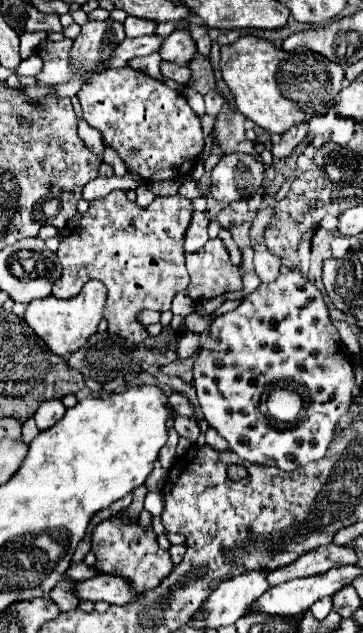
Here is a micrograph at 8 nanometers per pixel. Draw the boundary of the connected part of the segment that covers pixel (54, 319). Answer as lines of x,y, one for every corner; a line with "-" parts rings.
89,280
81,294
69,300
59,300
55,296
47,296
43,300
33,300
27,306
25,322
33,328
33,332
49,346
51,352
65,356
79,350
85,340
97,330
99,322
103,320
103,308
107,302
107,288
101,280

